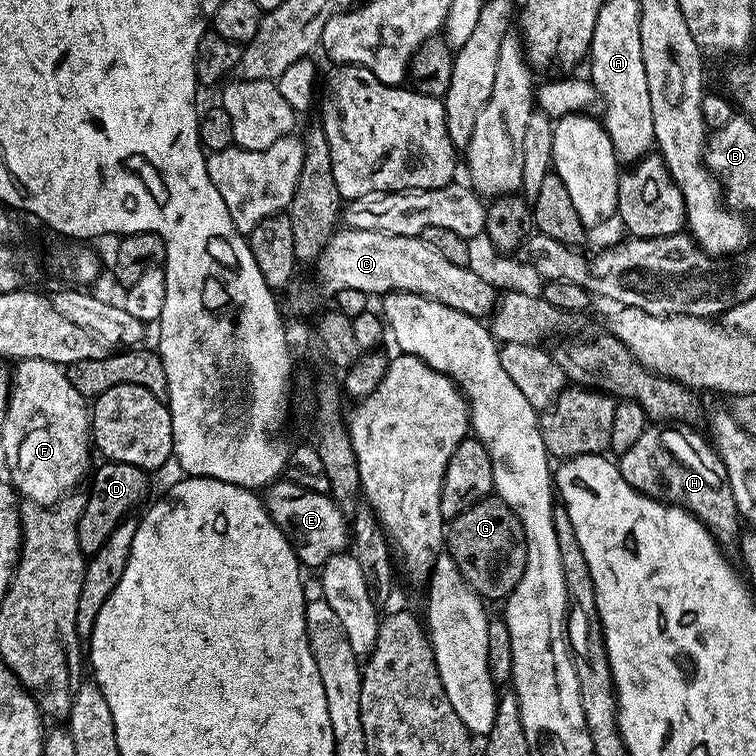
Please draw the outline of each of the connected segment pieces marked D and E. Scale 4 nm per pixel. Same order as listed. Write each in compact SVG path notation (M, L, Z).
M113 460L101 463L101 465L97 472L95 469L91 473L90 483L86 488L86 506L78 522L78 546L85 557L93 556L95 552L102 550L102 542L106 542L110 534L114 534L114 530L123 520L133 515L132 511L140 503L141 505L145 503L144 495L148 492L149 473L145 469Z
M287 478L275 480L263 493L274 526L290 542L294 554L305 569L319 570L330 558L341 555L350 544L350 520L344 511L333 502L331 495L314 493L303 489Z

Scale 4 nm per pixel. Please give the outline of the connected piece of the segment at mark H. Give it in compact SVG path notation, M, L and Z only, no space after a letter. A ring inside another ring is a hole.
M649 426L630 450L619 453L620 473L643 496L664 504L677 504L679 508L693 512L708 527L717 544L735 545L742 531L740 511L730 490L726 466L720 461L715 447L705 437L704 440L696 430Z

